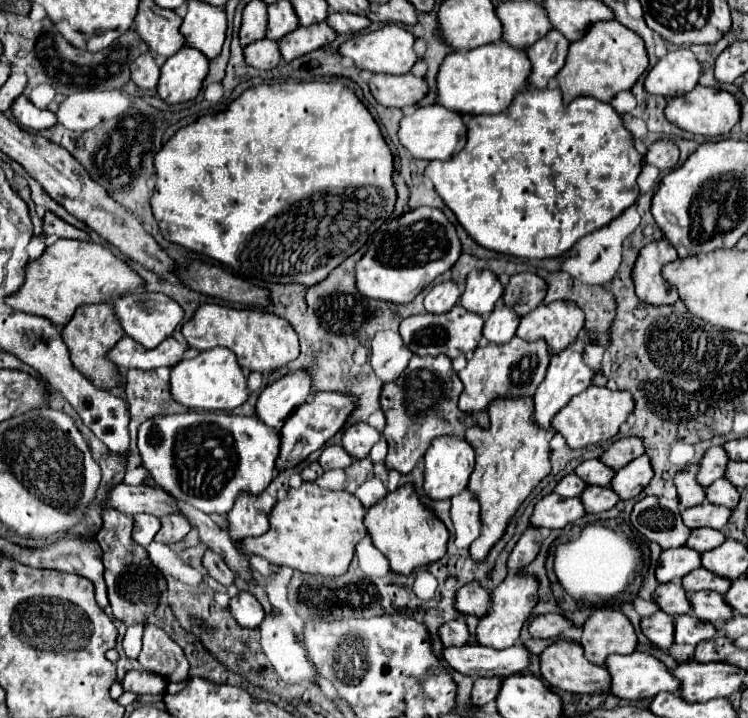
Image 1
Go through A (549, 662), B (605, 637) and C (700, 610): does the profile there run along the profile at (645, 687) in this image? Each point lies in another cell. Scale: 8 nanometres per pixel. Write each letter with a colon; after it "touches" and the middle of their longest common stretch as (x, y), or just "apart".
A: touches (609, 678)
B: touches (618, 653)
C: apart

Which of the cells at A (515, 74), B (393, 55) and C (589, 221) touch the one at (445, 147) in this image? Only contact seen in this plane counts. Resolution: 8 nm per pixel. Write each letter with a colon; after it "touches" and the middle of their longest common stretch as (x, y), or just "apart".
A: touches (451, 109)
B: apart
C: touches (458, 152)

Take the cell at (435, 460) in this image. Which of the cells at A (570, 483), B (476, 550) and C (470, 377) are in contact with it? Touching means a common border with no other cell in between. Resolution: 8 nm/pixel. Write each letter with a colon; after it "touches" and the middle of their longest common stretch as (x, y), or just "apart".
A: apart
B: touches (474, 459)
C: apart

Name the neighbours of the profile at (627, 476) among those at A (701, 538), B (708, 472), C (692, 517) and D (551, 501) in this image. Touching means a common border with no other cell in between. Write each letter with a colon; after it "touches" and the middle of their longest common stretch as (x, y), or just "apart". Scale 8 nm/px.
A: apart
B: apart
C: apart
D: apart

